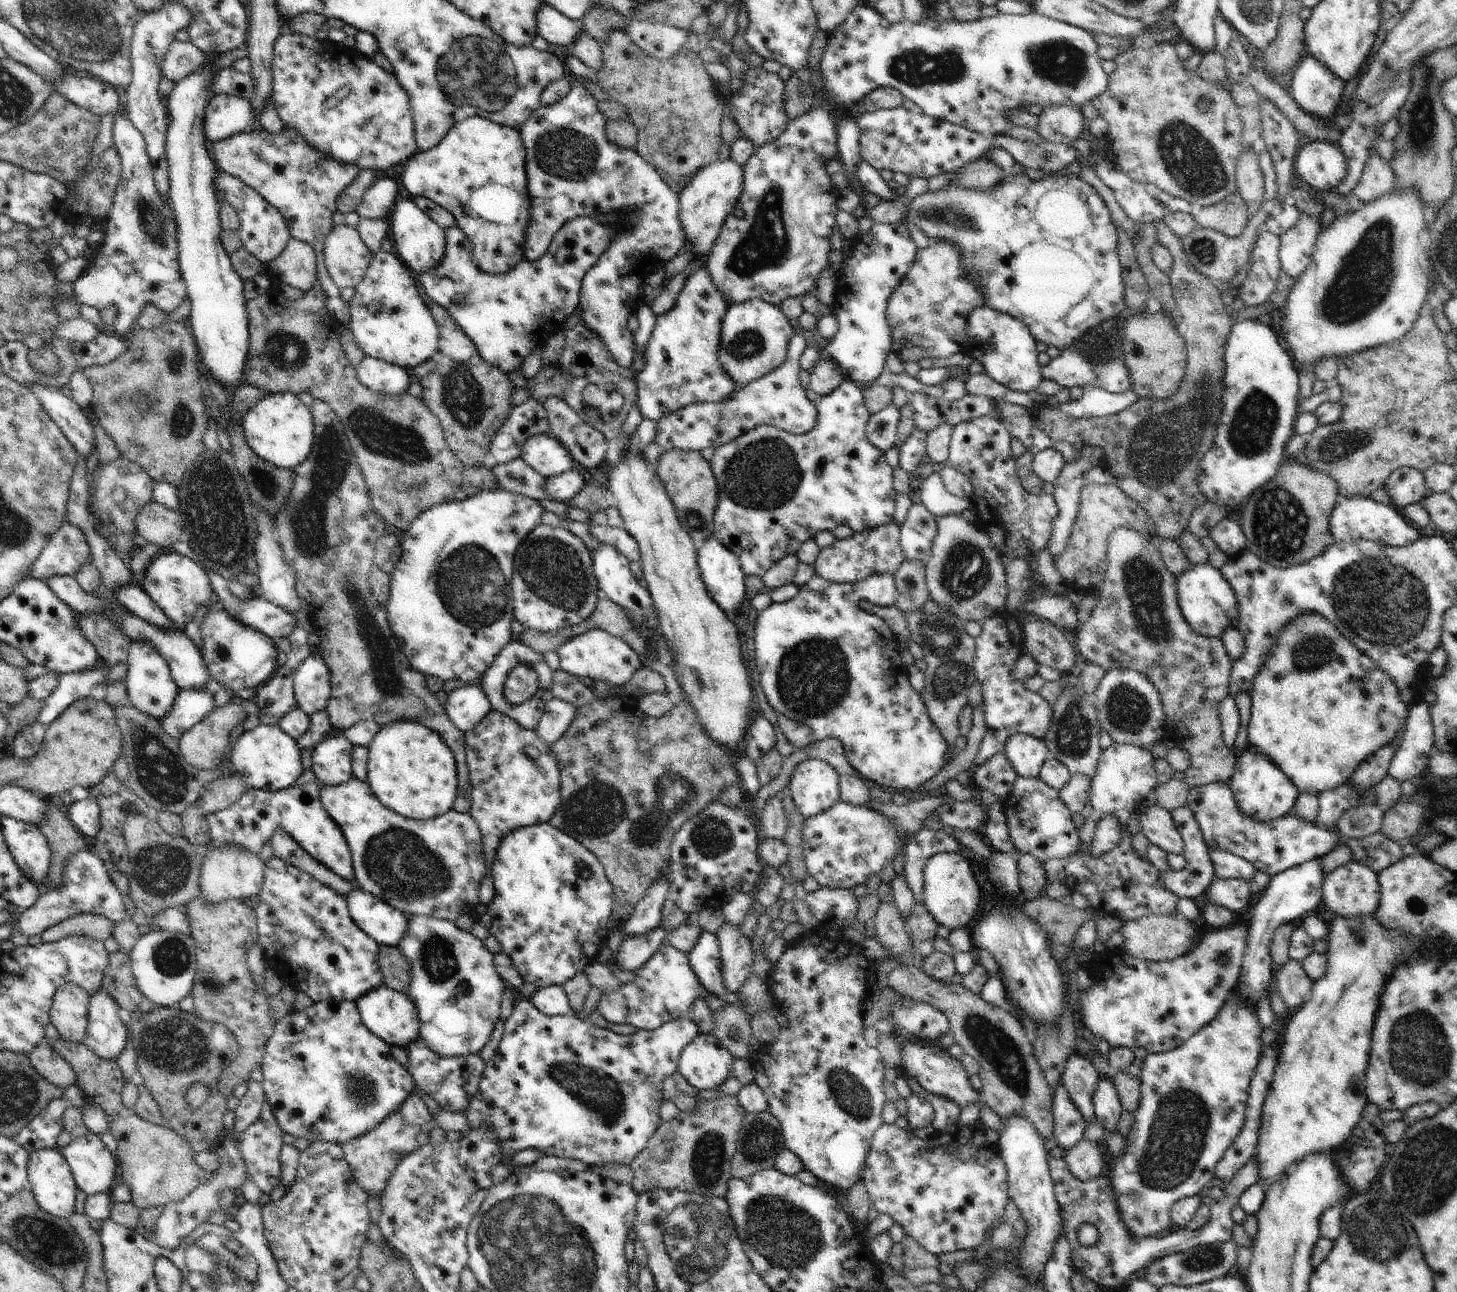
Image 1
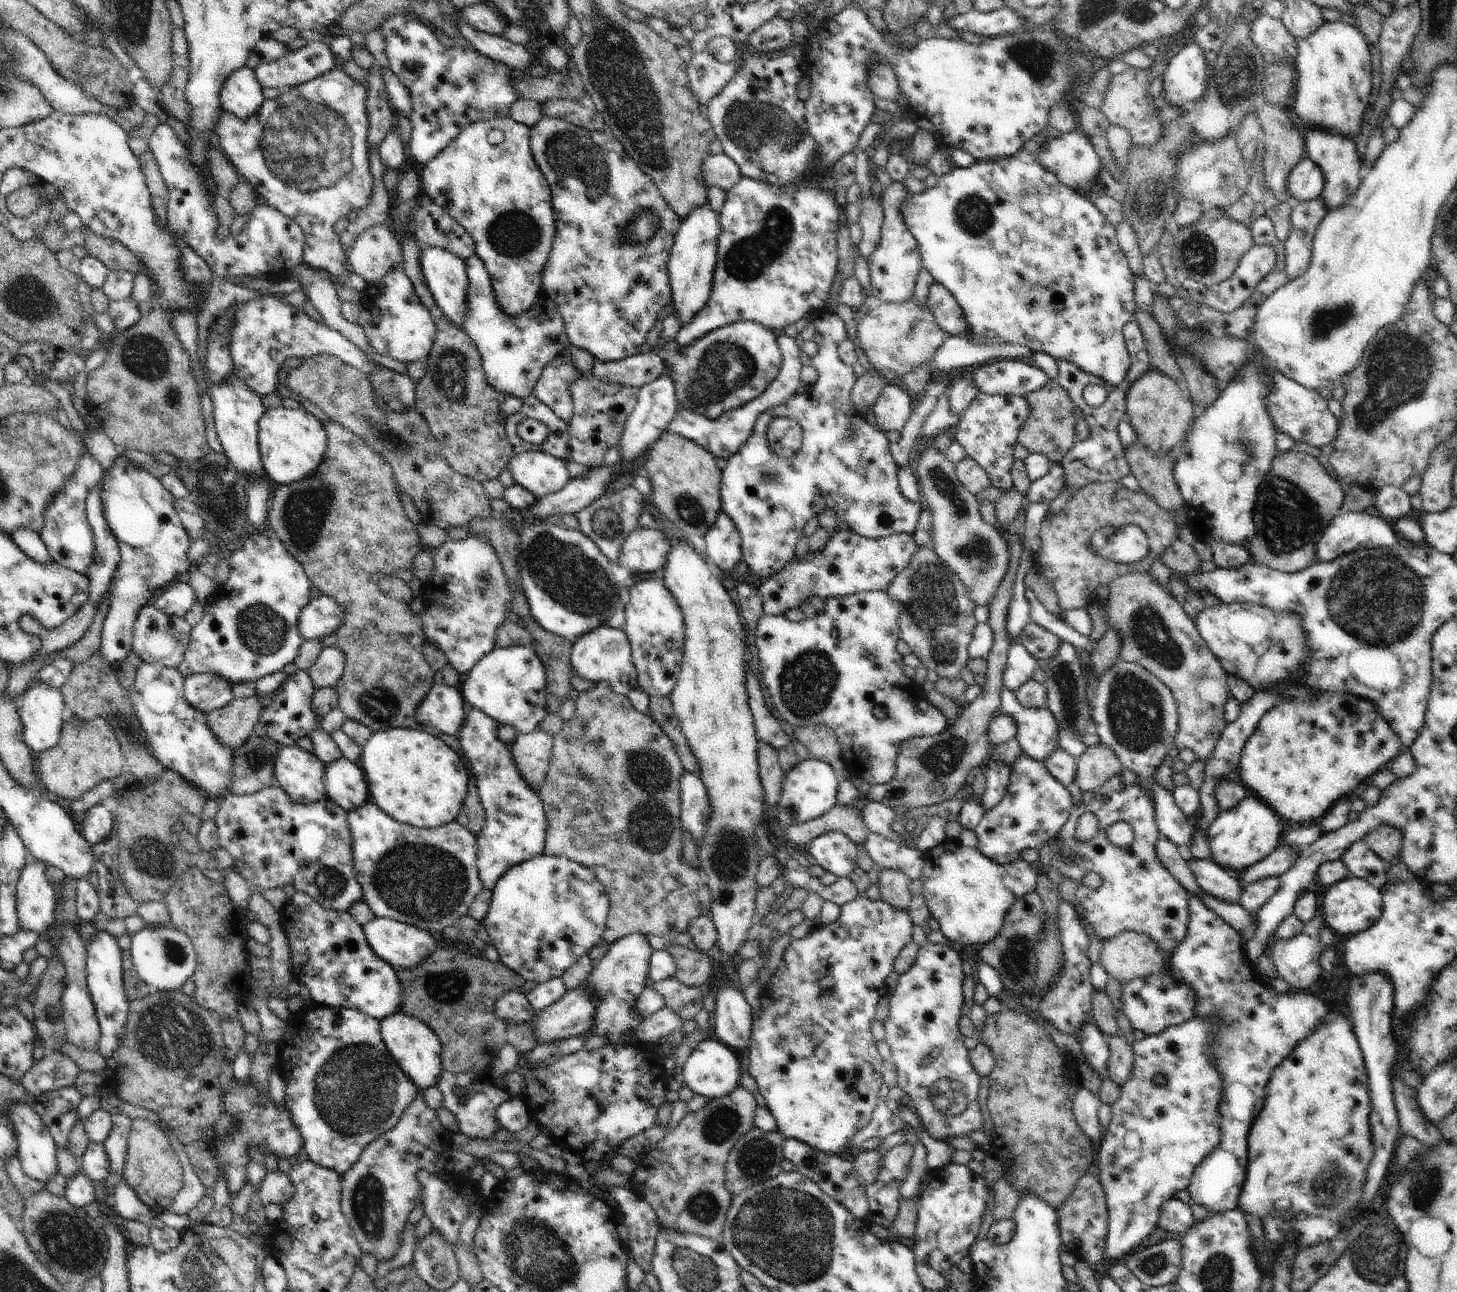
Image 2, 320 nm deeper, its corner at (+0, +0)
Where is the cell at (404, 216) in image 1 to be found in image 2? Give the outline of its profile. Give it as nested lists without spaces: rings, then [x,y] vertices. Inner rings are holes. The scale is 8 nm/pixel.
[[[422,245],[421,267],[437,307],[452,324],[462,328],[467,311],[467,295],[469,294],[469,278],[466,263],[450,251]]]

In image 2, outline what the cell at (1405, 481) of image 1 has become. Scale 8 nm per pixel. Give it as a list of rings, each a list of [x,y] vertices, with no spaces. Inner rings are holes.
[[[1388,485],[1374,493],[1373,511],[1382,518],[1402,518],[1414,513],[1410,497],[1402,487]]]

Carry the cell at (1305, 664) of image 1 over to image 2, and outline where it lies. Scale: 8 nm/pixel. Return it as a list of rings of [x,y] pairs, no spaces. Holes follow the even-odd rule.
[[[1344,690],[1336,692],[1323,691],[1304,701],[1300,701],[1299,699],[1284,701],[1264,713],[1259,723],[1256,724],[1256,730],[1246,741],[1242,749],[1238,766],[1238,778],[1239,782],[1247,788],[1248,793],[1258,796],[1260,800],[1276,811],[1283,820],[1296,822],[1296,824],[1312,821],[1318,822],[1337,801],[1350,796],[1350,793],[1354,792],[1354,788],[1358,784],[1369,782],[1376,771],[1384,768],[1388,762],[1394,760],[1396,756],[1403,752],[1403,749],[1404,746],[1396,736],[1396,733],[1390,728],[1390,725],[1382,716],[1380,716],[1380,713],[1377,712],[1370,700],[1356,696],[1356,694],[1348,695]]]

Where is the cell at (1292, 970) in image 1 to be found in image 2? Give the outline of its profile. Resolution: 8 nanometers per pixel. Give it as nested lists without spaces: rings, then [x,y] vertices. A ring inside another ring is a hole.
[[[1319,907],[1313,919],[1307,922],[1298,936],[1290,940],[1277,939],[1274,947],[1271,948],[1269,957],[1272,959],[1274,966],[1277,968],[1278,977],[1282,977],[1290,986],[1290,991],[1306,991],[1315,986],[1316,980],[1323,972],[1320,964],[1320,957],[1324,945],[1320,943],[1318,931],[1324,927],[1324,917],[1322,909]]]

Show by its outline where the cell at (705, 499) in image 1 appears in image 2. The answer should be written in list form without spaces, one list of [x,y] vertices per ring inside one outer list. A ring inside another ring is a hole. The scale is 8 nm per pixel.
[[[664,431],[662,436],[660,436],[660,438],[654,443],[654,446],[649,450],[647,461],[643,464],[643,467],[646,469],[651,482],[651,494],[649,498],[654,506],[656,506],[656,508],[658,508],[658,510],[664,514],[670,522],[673,522],[676,527],[680,529],[681,534],[684,534],[687,537],[691,535],[694,536],[694,534],[696,534],[696,536],[704,536],[708,530],[710,530],[712,524],[715,523],[715,520],[721,510],[720,487],[723,471],[718,469],[718,466],[716,465],[716,457],[713,454],[710,454],[707,450],[704,450],[704,448],[702,448],[696,441],[687,439],[678,433],[673,433],[672,431]]]

